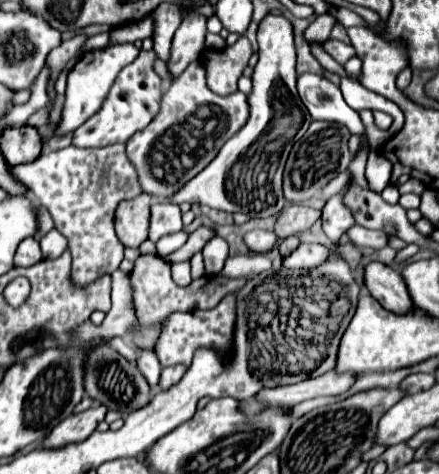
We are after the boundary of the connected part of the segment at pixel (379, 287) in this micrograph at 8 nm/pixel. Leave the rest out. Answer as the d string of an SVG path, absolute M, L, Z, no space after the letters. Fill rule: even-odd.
M370 263L366 267L364 279L370 295L376 297L384 309L402 315L418 309L414 307L414 301L410 301L406 283L402 283L402 277L392 267L382 263Z

